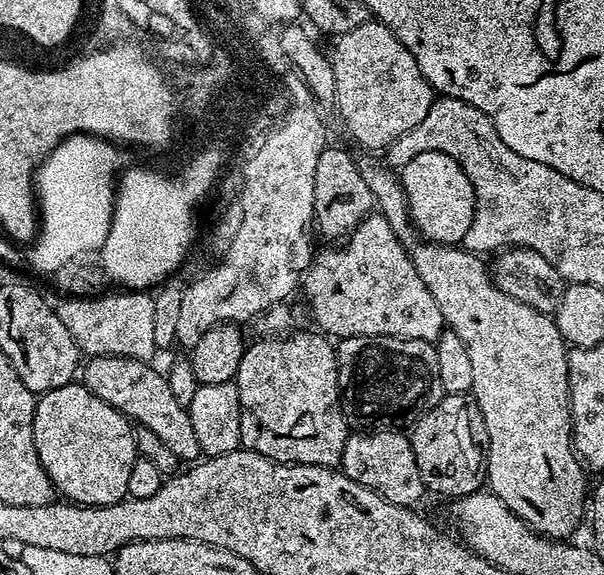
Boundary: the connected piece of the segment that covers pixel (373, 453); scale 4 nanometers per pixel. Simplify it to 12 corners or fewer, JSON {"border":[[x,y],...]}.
{"border":[[350,435],[340,471],[387,502],[427,496],[413,441]]}

